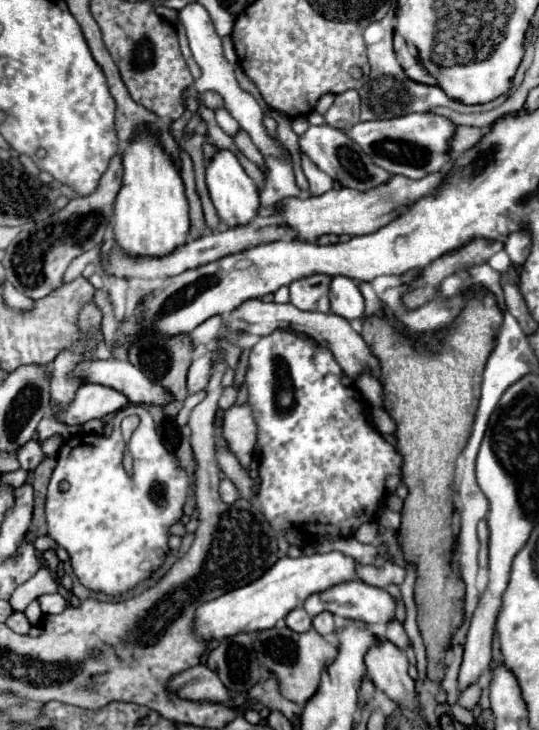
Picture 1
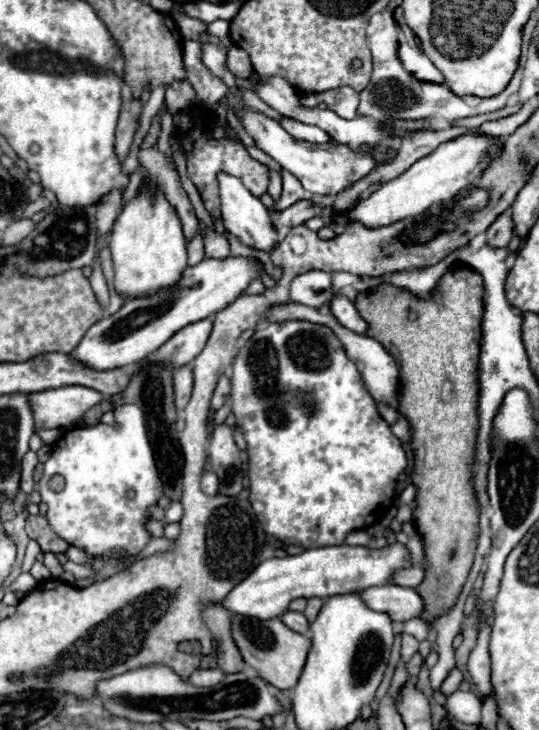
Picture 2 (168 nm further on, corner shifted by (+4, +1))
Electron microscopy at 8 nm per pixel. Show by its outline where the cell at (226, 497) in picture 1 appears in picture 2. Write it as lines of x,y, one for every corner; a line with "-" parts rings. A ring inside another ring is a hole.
204,472
204,478
202,478
202,490
210,496
216,496
218,494
218,488
220,488
220,480
218,476
214,476
214,472

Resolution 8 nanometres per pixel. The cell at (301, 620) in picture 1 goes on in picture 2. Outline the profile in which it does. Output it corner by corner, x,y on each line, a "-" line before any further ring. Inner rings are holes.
288,610
288,612
282,614
280,620
282,620
288,628
292,628
294,632
298,632
298,634
306,634
306,632
310,630
310,624
308,624
308,620
306,620
306,616
304,616
302,612
292,612
292,610

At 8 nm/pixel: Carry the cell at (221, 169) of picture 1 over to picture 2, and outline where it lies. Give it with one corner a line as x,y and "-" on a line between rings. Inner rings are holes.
220,172
218,174
218,184
220,184
220,216
224,228
236,236
242,244
248,244
252,248
262,248
262,250
272,250
274,244
278,242
278,232
274,232
274,226
270,224
270,214
268,208
256,198
240,178
230,176

